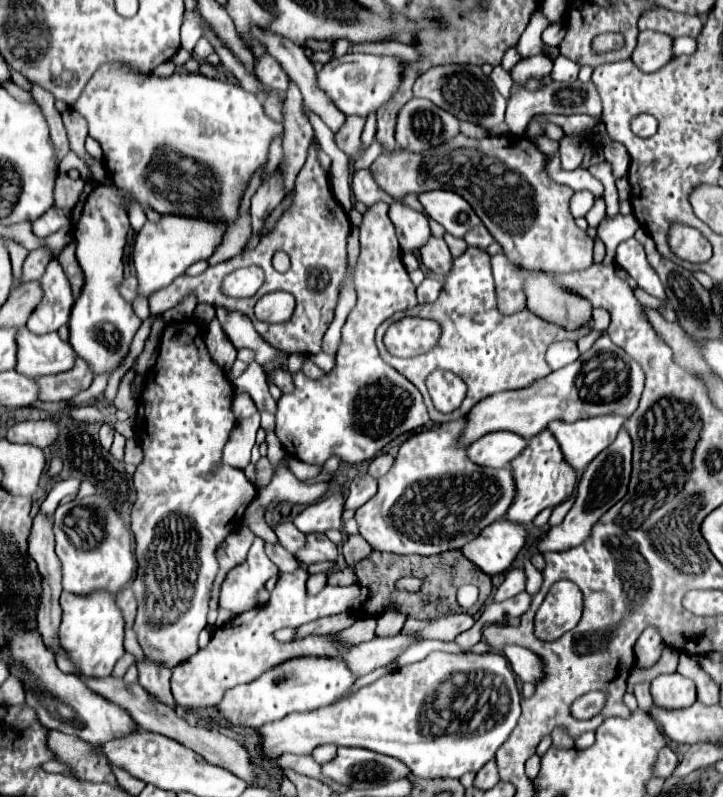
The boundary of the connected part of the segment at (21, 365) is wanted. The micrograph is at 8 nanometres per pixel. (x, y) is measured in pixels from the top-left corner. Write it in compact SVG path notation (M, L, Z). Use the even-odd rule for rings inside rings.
M19 327L19 353L15 371L25 377L41 377L63 373L73 367L75 353L69 343L61 341L57 333L37 335L27 327Z

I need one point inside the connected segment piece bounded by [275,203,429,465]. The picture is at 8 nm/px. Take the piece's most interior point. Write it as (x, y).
(361, 404)

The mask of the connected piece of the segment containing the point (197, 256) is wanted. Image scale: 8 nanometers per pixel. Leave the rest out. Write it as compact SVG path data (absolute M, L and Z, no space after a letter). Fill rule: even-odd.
M161 215L161 219L155 223L147 221L135 239L135 271L139 279L139 295L149 297L153 291L183 275L189 265L201 259L209 259L221 245L225 229L227 227L219 225L217 221L179 215Z

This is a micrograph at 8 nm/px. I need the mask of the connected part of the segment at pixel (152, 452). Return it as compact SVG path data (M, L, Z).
M195 319L169 323L161 335L157 363L145 375L145 387L139 397L135 435L141 441L145 459L133 477L137 501L131 509L131 531L137 543L135 555L139 563L137 577L131 585L139 605L133 629L145 657L149 661L163 661L169 669L199 651L197 637L207 625L207 601L219 569L215 551L241 525L241 517L257 493L245 473L231 465L223 465L217 475L211 475L211 467L221 461L223 447L237 423L231 411L231 399L233 385L209 355L203 341L203 327Z

